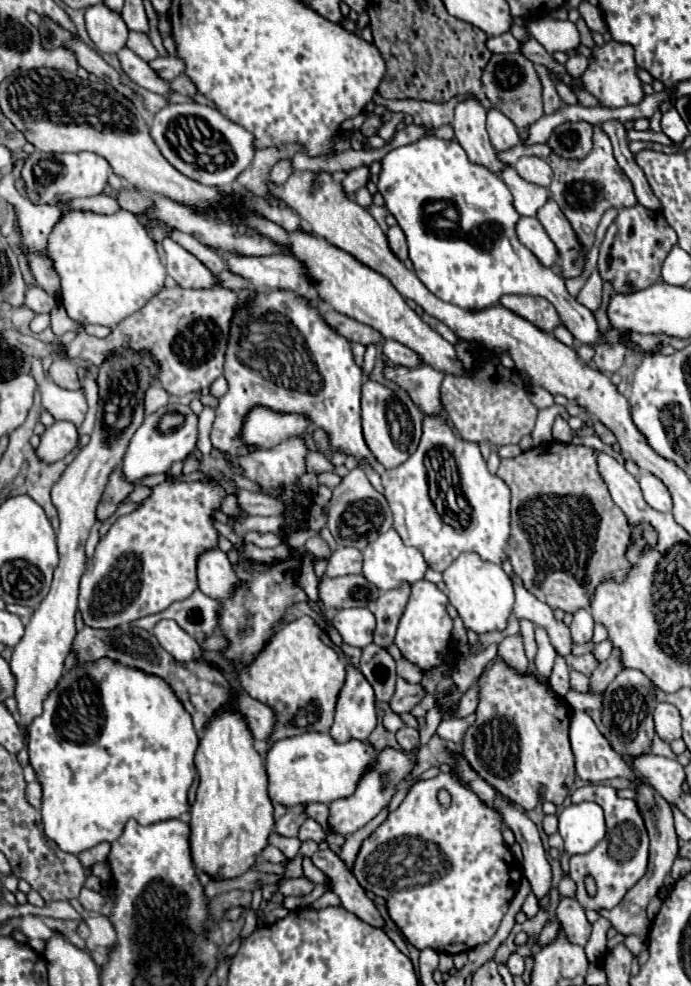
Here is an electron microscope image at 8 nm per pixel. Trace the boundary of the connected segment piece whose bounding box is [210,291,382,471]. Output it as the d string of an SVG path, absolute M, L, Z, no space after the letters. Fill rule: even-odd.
M260 291L256 293L256 299L252 305L246 305L242 309L236 311L234 319L232 319L232 327L230 327L230 339L228 339L228 349L226 349L226 363L224 363L224 377L228 381L228 391L224 397L220 397L220 405L216 407L216 419L214 419L214 425L212 425L212 431L210 431L210 441L212 441L212 447L218 449L222 455L232 455L232 457L240 457L240 455L248 455L248 451L254 451L256 447L248 445L242 441L242 427L244 427L244 419L248 417L248 411L252 411L252 407L268 407L272 411L280 411L280 413L296 413L296 415L304 415L310 423L312 423L312 429L322 429L328 433L328 441L330 441L330 447L338 453L344 453L344 455L354 455L358 457L364 465L380 471L380 463L376 461L376 457L368 451L368 445L364 443L364 437L362 437L362 427L360 427L360 387L364 383L362 379L362 369L354 363L352 359L352 351L350 351L350 343L348 339L336 335L320 317L320 313L312 307L308 307L306 299L292 293L292 291Z

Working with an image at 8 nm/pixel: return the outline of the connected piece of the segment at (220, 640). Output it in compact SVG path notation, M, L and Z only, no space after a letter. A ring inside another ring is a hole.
M214 633L212 637L208 637L204 643L202 643L202 649L224 649L224 647L228 647L230 645L230 639L226 639L222 633Z

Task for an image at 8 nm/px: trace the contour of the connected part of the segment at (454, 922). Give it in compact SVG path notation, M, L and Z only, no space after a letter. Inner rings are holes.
M438 773L434 779L418 781L410 787L410 793L400 807L392 811L368 839L364 839L352 873L360 887L386 899L390 919L410 945L416 949L430 947L438 953L448 949L450 955L466 953L492 939L522 881L520 865L502 839L502 817L494 809L482 805L470 789L448 773ZM442 789L450 793L452 801L448 807L438 803L438 793Z

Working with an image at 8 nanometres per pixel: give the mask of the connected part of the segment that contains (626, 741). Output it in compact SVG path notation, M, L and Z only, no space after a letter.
M622 669L616 679L606 687L602 699L602 735L612 743L612 749L632 767L632 759L640 755L648 755L652 751L654 739L654 723L652 713L656 707L652 681L636 669Z

